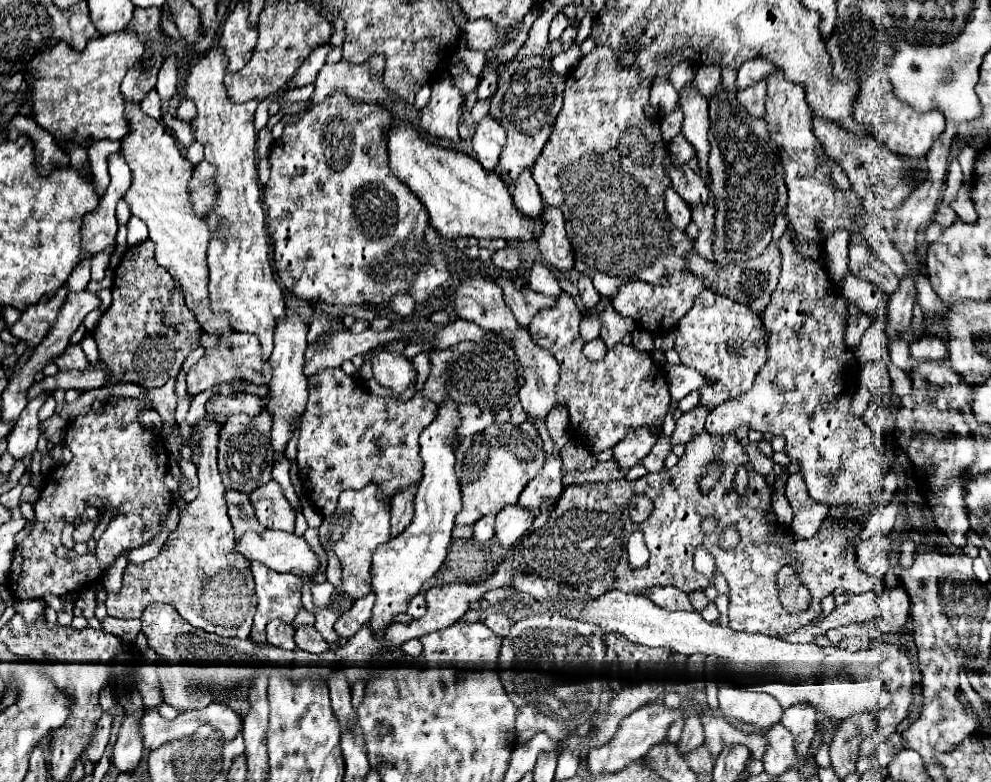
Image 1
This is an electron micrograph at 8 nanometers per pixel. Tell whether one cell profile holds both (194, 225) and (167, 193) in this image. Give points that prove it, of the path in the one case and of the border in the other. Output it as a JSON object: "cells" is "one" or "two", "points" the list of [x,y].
{"cells":"one","points":[[173,215]]}

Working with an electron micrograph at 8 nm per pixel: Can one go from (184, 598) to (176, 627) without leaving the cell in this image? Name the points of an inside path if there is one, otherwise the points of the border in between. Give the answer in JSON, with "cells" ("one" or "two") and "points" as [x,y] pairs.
{"cells":"two","points":[[140,619],[140,616],[143,615],[144,610],[148,606],[157,603],[169,604],[180,613],[184,620],[190,622],[192,626],[216,634]]}

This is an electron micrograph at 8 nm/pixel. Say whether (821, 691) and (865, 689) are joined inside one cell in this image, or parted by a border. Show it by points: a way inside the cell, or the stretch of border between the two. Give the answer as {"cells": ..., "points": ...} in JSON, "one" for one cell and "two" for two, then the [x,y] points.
{"cells":"one","points":[[843,694]]}

